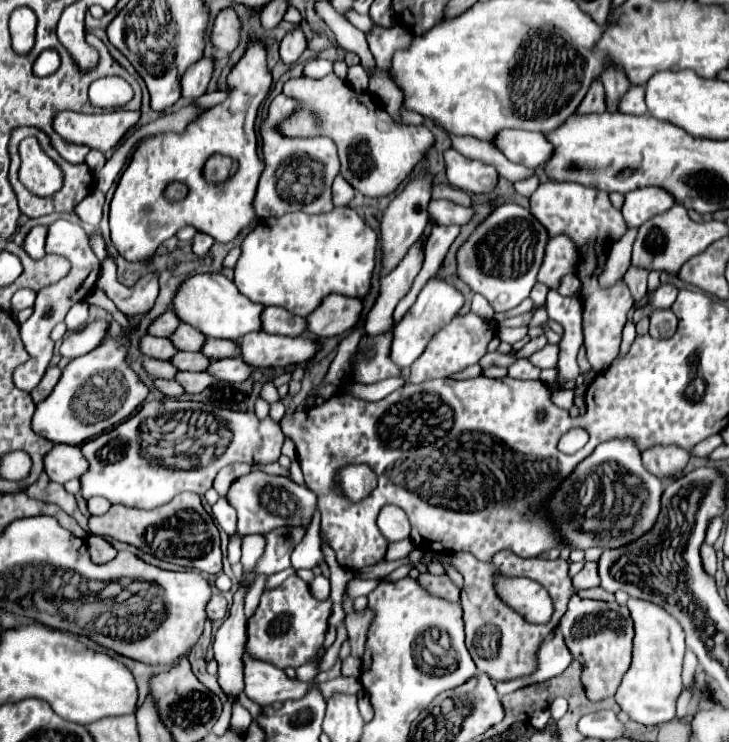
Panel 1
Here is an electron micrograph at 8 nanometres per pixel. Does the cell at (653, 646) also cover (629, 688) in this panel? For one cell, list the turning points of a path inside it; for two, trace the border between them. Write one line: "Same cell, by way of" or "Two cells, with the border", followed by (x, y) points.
Same cell, by way of (646, 669)

